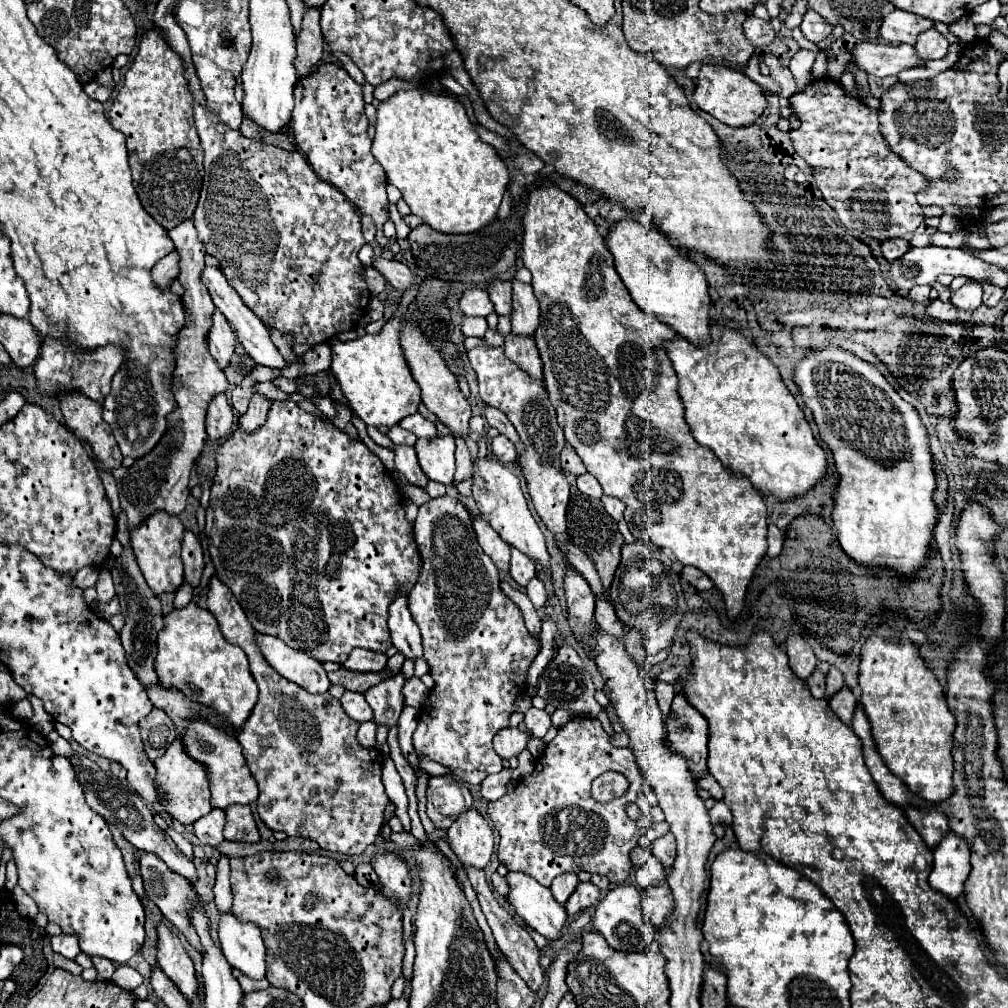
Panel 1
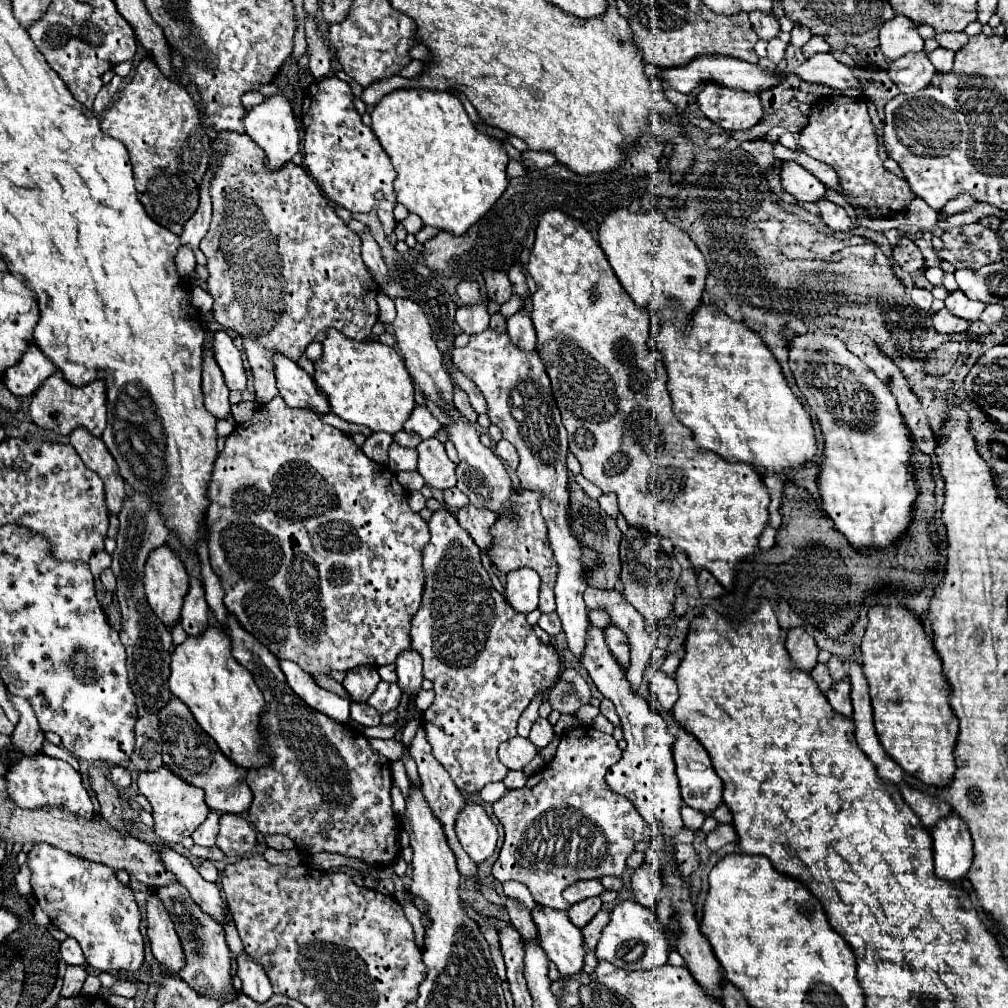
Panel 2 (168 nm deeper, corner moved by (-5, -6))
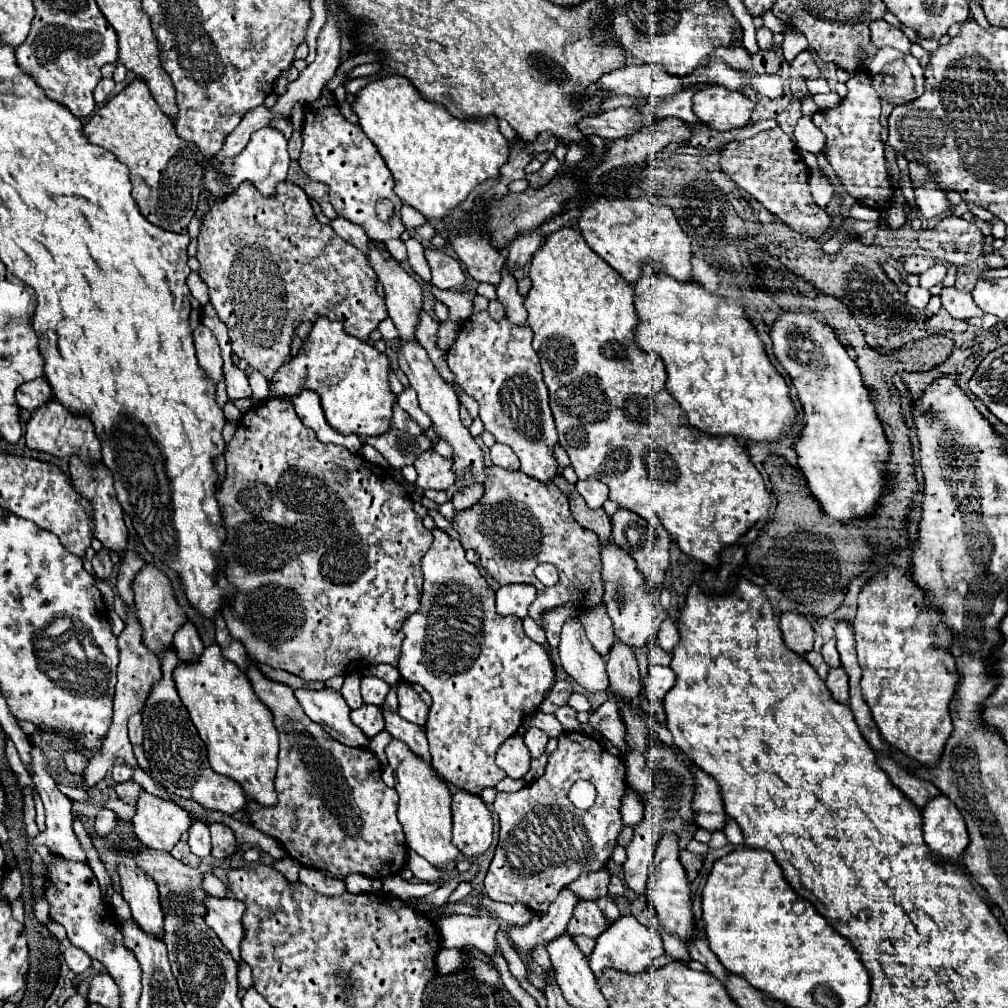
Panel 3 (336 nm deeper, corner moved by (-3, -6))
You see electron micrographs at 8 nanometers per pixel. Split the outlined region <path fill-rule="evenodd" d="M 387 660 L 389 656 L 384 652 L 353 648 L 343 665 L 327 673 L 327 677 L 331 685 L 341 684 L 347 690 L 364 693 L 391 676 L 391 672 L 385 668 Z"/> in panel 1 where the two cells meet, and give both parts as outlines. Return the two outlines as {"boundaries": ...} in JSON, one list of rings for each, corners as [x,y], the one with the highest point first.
{"boundaries":[[[[353,648],[343,666],[354,672],[380,672],[387,666],[387,656],[384,652],[374,652],[365,648]]],[[[340,665],[338,670],[327,673],[331,685],[344,686],[347,690],[357,692],[367,692],[370,687],[380,684],[380,681],[389,678],[391,672],[385,668],[380,672],[354,672],[347,670],[343,665]]]]}

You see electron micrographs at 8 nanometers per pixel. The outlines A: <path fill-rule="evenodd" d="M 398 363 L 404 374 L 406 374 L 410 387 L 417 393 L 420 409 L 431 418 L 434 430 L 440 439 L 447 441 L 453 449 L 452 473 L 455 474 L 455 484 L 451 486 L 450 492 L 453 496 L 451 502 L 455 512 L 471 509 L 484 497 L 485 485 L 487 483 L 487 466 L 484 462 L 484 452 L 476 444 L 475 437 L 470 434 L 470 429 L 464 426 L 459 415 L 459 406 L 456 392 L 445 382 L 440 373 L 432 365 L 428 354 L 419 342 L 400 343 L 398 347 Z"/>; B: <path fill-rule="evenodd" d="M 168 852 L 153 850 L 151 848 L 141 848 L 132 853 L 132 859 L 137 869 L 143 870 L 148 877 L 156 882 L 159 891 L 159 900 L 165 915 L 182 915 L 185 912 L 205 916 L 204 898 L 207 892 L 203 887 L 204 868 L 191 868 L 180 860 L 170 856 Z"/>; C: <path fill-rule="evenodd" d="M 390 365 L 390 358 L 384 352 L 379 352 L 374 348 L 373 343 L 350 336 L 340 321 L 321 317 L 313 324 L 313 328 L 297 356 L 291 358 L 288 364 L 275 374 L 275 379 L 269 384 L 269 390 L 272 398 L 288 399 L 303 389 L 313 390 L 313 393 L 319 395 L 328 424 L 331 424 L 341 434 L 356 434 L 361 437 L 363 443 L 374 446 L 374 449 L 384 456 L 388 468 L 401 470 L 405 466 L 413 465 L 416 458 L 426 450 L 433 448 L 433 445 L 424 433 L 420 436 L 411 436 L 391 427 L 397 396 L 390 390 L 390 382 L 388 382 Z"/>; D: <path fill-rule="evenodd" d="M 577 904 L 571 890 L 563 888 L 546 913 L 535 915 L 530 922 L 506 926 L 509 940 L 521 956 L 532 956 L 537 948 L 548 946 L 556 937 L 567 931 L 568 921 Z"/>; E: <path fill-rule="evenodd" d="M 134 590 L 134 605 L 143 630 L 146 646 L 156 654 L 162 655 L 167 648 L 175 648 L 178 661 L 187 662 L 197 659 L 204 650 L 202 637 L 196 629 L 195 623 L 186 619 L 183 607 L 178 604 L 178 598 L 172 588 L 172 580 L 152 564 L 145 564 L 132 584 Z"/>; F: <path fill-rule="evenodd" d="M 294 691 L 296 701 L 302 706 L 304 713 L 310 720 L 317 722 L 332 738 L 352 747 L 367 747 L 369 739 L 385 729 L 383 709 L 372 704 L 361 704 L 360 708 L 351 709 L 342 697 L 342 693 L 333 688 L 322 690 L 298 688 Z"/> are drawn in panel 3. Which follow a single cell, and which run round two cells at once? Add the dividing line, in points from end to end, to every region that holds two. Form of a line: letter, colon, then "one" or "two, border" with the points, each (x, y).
A: two, border (484, 486), (477, 483), (460, 488), (453, 494)
B: one
C: two, border (390, 426), (379, 435), (362, 438)
D: one
E: two, border (187, 620), (173, 634), (173, 646)
F: two, border (351, 709), (349, 712), (350, 720), (368, 739)

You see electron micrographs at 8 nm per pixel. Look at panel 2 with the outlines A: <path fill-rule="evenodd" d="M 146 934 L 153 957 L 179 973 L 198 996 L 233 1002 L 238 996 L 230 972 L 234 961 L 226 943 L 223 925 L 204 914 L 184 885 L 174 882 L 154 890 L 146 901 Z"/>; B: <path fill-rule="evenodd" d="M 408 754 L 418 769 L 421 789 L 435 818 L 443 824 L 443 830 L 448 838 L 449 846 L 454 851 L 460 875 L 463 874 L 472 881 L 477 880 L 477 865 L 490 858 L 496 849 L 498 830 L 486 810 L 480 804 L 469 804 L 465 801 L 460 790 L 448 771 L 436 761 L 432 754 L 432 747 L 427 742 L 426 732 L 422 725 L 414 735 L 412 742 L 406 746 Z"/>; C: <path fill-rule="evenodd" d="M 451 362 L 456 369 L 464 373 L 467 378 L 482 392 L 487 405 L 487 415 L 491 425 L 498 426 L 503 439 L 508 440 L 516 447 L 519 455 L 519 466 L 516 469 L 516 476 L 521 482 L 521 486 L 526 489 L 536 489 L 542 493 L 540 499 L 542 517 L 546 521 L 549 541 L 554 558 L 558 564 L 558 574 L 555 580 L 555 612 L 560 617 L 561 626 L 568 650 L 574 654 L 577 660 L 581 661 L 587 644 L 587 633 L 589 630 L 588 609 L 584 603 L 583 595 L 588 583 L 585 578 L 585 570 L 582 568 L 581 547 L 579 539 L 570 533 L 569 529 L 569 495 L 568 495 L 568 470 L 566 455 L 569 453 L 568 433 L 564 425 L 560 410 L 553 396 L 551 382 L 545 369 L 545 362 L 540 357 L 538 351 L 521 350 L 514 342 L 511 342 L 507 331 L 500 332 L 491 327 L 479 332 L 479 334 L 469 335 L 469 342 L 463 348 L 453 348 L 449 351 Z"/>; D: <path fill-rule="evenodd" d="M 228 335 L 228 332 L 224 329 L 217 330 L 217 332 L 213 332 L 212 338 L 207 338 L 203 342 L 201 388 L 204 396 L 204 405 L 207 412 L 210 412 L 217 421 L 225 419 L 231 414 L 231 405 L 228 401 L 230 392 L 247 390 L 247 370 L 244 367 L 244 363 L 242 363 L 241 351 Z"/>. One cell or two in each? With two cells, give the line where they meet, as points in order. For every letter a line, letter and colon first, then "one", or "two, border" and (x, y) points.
A: two, border (154, 891), (173, 924), (184, 955), (184, 965), (179, 970), (179, 973)
B: two, border (467, 803), (456, 814), (454, 832), (465, 853), (477, 864)
C: one
D: two, border (212, 338), (214, 360), (221, 370), (225, 384), (231, 390)

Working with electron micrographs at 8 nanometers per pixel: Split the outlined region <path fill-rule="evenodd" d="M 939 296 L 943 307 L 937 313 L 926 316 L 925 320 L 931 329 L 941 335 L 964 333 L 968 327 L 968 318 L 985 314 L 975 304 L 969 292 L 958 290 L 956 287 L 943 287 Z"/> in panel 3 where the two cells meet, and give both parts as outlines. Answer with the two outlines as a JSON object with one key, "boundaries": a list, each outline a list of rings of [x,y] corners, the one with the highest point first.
{"boundaries":[[[[943,287],[939,296],[943,307],[953,318],[967,321],[968,318],[981,317],[985,314],[985,312],[975,304],[969,292],[958,290],[956,287]]],[[[942,307],[937,313],[928,315],[925,318],[927,325],[940,332],[941,335],[954,335],[954,333],[964,333],[968,324],[964,320],[953,318],[953,316]]]]}

